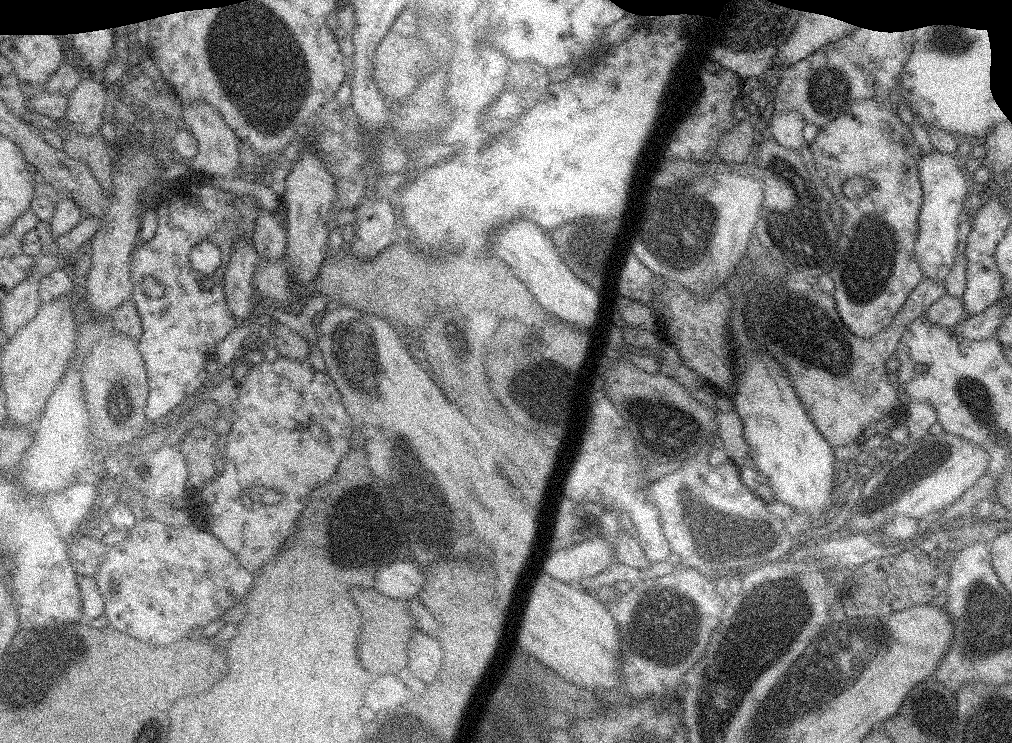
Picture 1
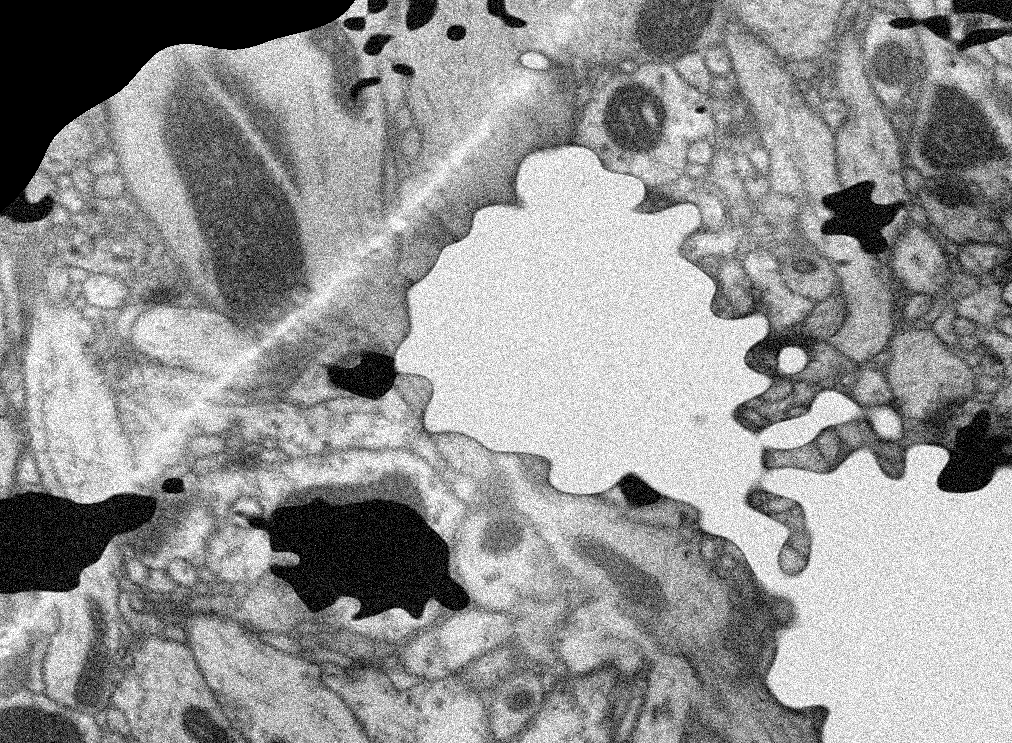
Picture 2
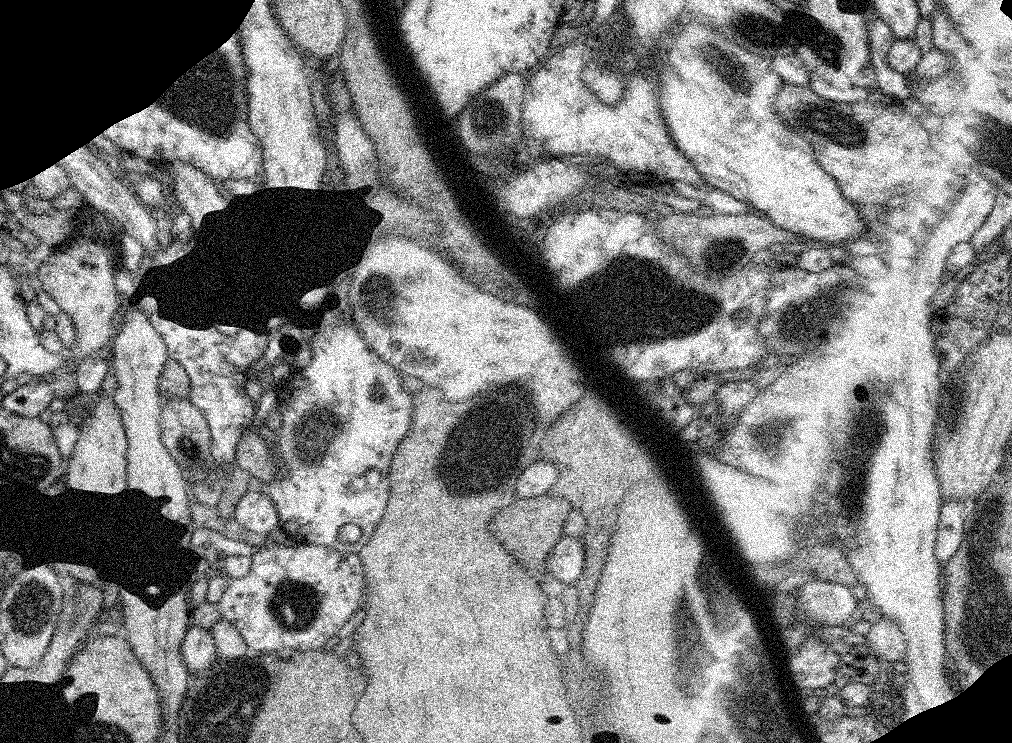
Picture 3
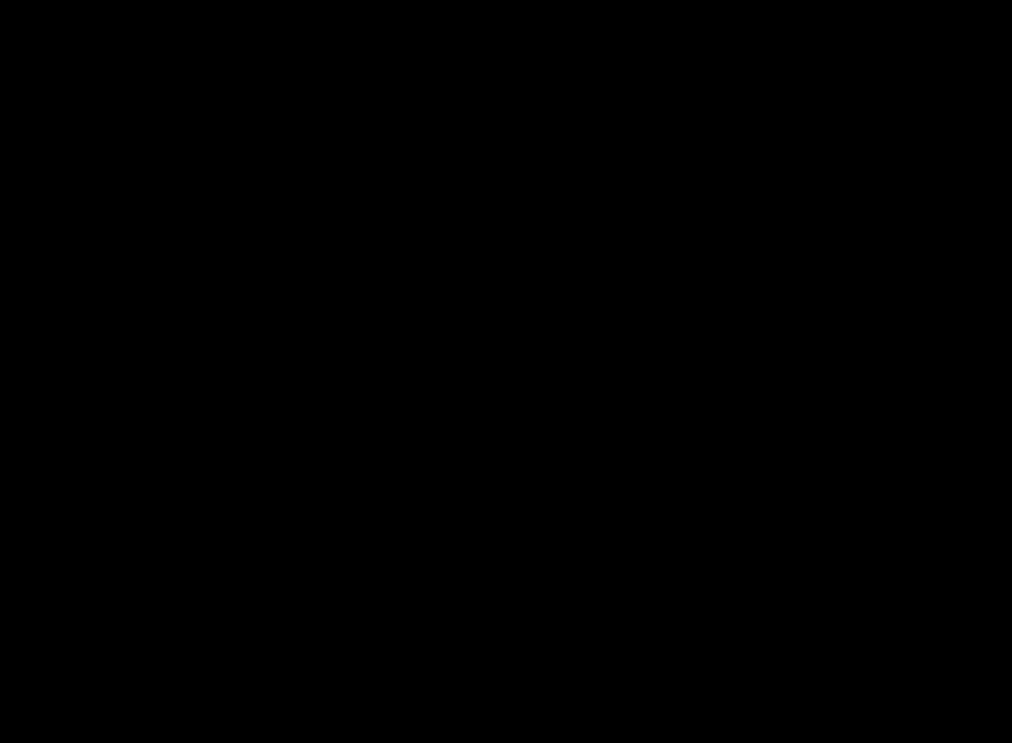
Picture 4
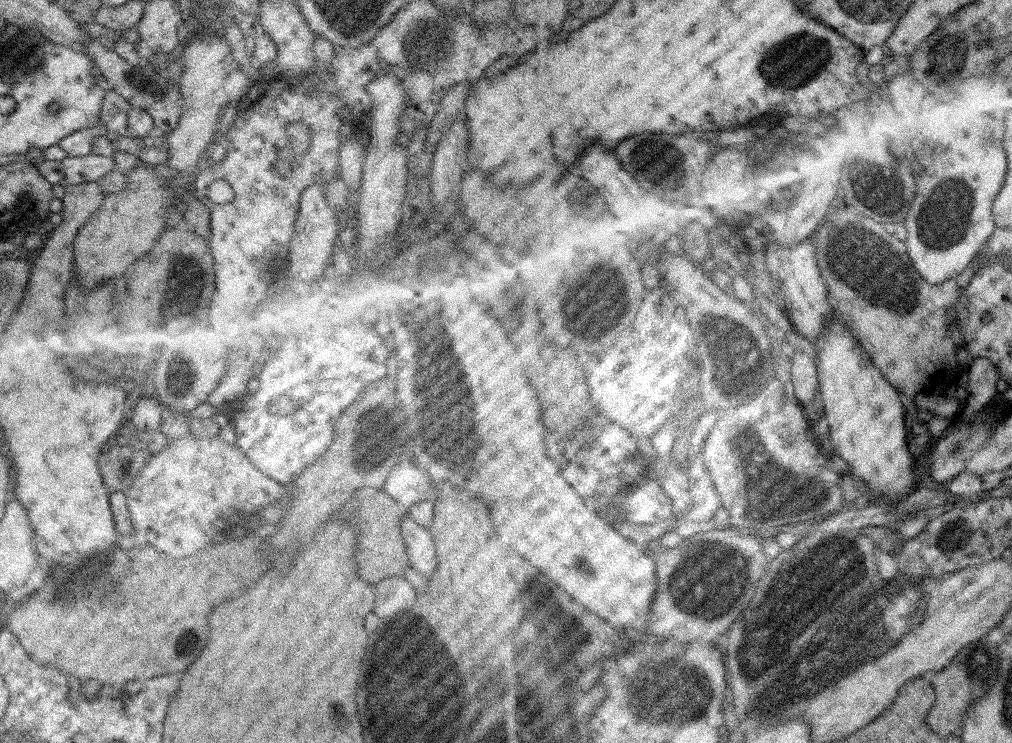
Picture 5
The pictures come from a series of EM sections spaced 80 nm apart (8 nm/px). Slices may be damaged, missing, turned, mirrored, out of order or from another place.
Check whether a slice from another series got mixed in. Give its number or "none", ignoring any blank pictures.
none

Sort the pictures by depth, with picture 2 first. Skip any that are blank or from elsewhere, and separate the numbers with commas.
2, 3, 1, 5

